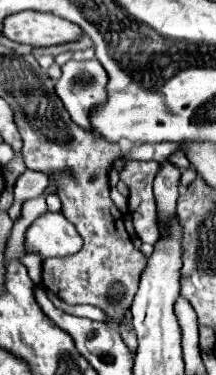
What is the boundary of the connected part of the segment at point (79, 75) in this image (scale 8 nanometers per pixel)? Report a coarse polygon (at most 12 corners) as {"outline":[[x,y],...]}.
{"outline":[[71,59],[55,93],[89,131],[109,77],[97,59]]}

